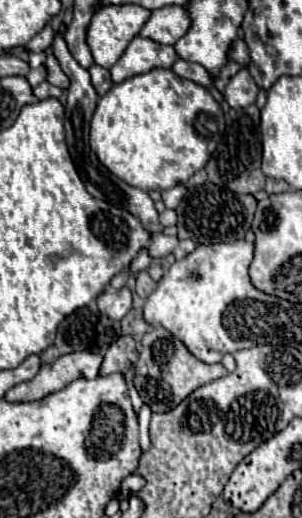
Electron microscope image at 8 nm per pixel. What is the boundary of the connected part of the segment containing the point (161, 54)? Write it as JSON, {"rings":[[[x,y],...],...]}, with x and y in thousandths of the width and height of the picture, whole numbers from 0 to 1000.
{"rings":[[[447,69],[394,120],[368,131],[368,151],[387,162],[434,147],[480,143],[507,131],[566,131],[586,112],[593,108],[573,89],[520,85],[493,73]]]}

